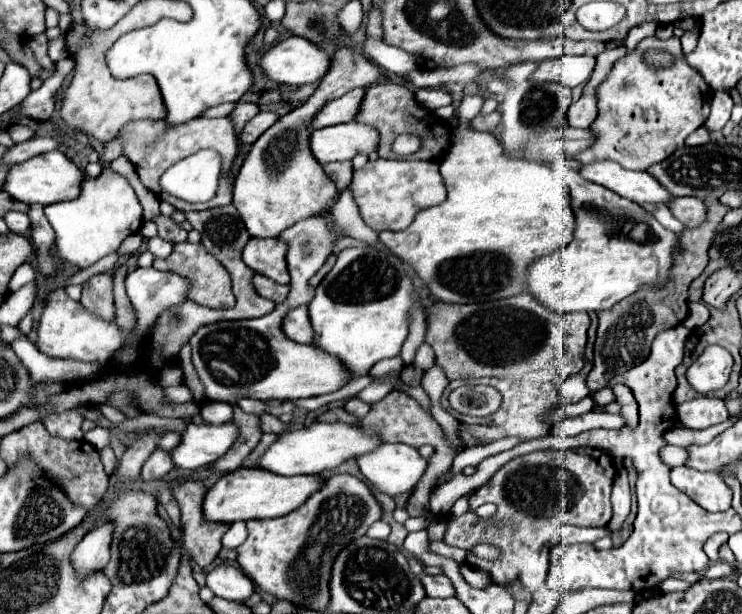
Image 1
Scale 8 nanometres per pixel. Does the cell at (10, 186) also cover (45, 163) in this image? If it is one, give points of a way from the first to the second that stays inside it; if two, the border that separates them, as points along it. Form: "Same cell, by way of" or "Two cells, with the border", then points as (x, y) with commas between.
Same cell, by way of (31, 184)

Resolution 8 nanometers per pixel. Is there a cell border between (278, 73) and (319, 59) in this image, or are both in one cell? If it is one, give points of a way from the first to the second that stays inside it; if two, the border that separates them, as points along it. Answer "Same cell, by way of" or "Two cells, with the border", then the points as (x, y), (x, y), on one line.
Same cell, by way of (298, 72)

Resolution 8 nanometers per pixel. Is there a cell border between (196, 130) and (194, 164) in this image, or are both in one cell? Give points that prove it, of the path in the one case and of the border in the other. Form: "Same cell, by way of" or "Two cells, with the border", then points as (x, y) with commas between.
Two cells, with the border (220, 176), (221, 156), (216, 151), (212, 151), (211, 149), (203, 149), (179, 162)

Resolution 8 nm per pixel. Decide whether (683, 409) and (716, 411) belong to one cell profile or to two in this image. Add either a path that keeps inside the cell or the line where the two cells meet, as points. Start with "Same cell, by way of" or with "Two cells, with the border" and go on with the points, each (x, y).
Same cell, by way of (685, 407)

